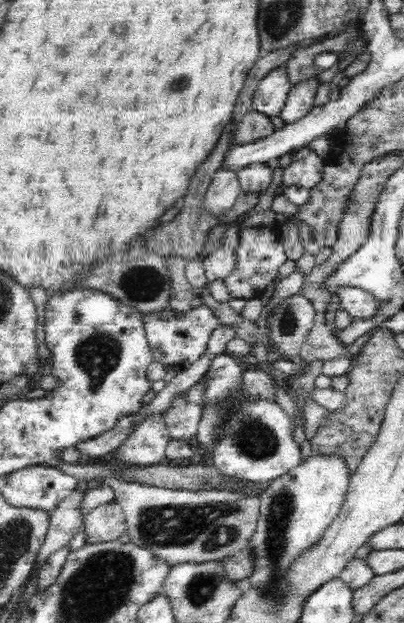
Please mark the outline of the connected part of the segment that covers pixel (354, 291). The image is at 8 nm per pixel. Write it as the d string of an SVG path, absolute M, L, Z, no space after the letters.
M341 287L336 290L341 307L354 317L355 323L370 320L378 312L378 301L375 296L363 289Z

